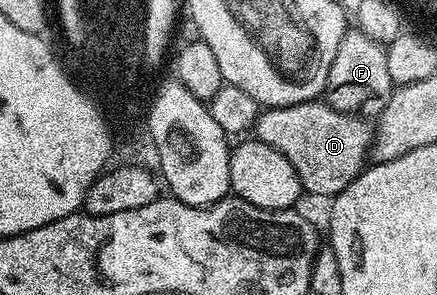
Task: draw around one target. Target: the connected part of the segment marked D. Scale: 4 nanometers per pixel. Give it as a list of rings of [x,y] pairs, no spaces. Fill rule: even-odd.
[[[320,98],[281,108],[264,108],[254,125],[255,139],[278,150],[278,154],[294,166],[301,189],[307,195],[309,192],[325,198],[346,190],[364,171],[373,135],[373,125],[365,117],[334,110]]]

